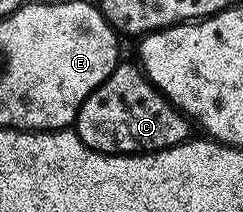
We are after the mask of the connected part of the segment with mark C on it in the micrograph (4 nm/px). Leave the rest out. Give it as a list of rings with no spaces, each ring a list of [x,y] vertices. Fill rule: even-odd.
[[[120,62],[88,94],[72,125],[80,142],[109,156],[132,156],[144,152],[159,152],[191,139],[192,121],[183,114],[161,90],[142,72],[137,63]]]

